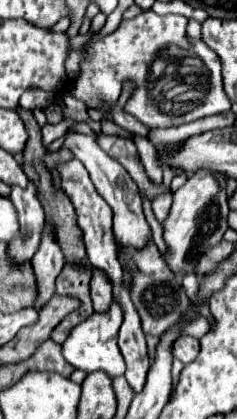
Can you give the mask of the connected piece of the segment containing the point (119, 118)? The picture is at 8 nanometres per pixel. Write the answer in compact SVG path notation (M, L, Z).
M125 82L123 93L118 99L116 107L112 107L112 109L110 109L110 117L112 117L112 121L114 121L118 127L122 127L122 129L126 129L126 131L132 131L134 135L140 135L140 137L148 137L150 129L148 129L148 127L144 127L144 125L140 125L140 121L138 121L138 119L134 119L132 115L124 113L124 105L130 98L133 89L134 84L132 82Z

